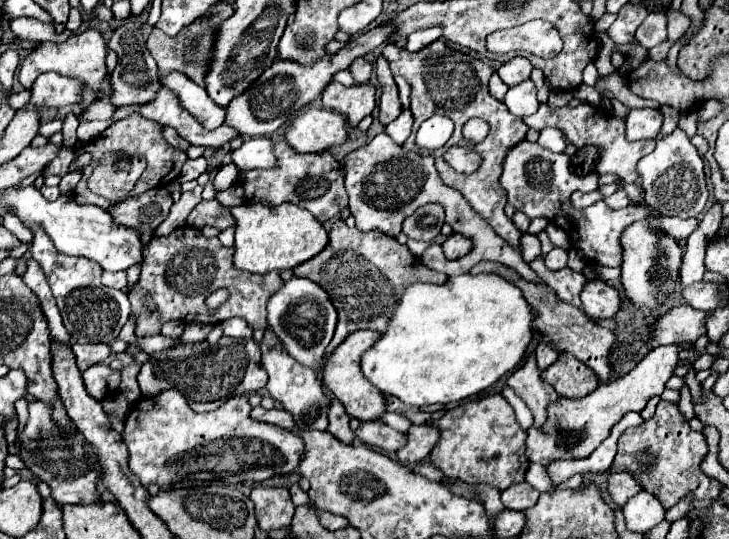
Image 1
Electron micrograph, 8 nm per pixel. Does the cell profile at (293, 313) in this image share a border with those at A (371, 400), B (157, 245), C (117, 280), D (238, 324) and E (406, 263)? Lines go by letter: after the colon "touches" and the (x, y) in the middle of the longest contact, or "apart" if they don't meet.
A: touches (318, 361)
B: touches (266, 305)
C: apart
D: apart
E: touches (331, 301)

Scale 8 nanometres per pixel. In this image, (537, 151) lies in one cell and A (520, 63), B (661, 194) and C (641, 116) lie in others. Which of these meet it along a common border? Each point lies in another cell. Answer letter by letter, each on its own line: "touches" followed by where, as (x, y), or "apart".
A: apart
B: touches (646, 207)
C: apart

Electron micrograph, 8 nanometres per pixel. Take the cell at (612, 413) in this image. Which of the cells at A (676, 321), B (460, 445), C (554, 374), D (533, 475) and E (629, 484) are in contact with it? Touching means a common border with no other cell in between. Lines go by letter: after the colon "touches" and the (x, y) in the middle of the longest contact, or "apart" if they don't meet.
A: touches (665, 344)
B: touches (526, 448)
C: touches (579, 397)
D: touches (538, 463)
E: apart

